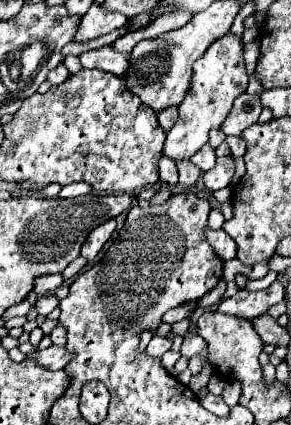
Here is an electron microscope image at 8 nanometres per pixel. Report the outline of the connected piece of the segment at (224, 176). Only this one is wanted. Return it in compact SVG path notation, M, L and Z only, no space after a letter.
M231 155L217 157L217 165L203 175L203 183L209 191L217 191L231 185L233 173L235 173L235 159Z

